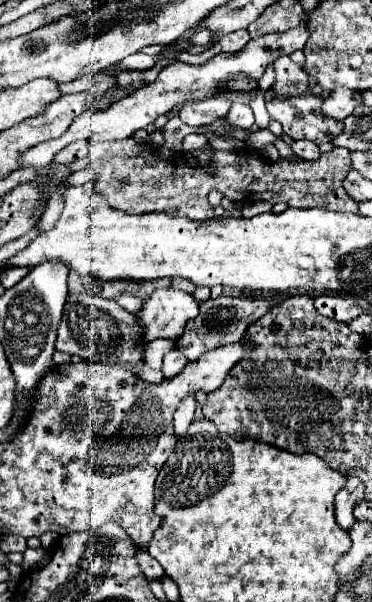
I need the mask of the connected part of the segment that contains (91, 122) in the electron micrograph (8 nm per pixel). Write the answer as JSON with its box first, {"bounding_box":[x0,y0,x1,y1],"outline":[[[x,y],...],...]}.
{"bounding_box":[20,23,308,167],"outline":[[[302,23],[292,31],[284,31],[280,35],[272,33],[272,35],[262,35],[256,39],[250,39],[240,51],[236,53],[222,53],[216,55],[212,59],[208,59],[204,65],[186,65],[182,61],[174,61],[166,67],[160,69],[158,77],[154,83],[134,91],[132,95],[116,101],[112,107],[98,111],[98,113],[90,113],[86,111],[84,115],[76,117],[72,121],[72,125],[68,127],[68,131],[56,139],[44,141],[36,147],[30,147],[22,159],[20,159],[20,167],[44,167],[52,161],[52,157],[66,145],[78,141],[78,139],[88,139],[88,141],[122,141],[132,137],[138,129],[148,127],[150,123],[156,121],[156,117],[160,115],[168,115],[176,105],[182,105],[186,101],[202,101],[206,97],[212,95],[222,95],[226,93],[226,89],[222,85],[228,83],[230,75],[234,73],[244,73],[248,79],[260,79],[262,73],[266,71],[268,65],[272,65],[278,57],[282,55],[290,55],[298,49],[304,49],[304,43],[308,39],[308,27]]]}

